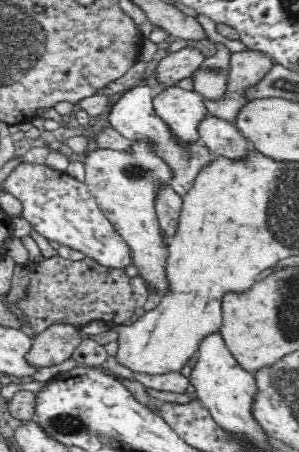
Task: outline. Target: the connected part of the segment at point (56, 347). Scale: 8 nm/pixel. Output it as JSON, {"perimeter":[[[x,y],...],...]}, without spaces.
{"perimeter":[[[67,321],[52,323],[33,338],[26,361],[36,367],[52,367],[72,357],[73,351],[82,343],[81,327]]]}

